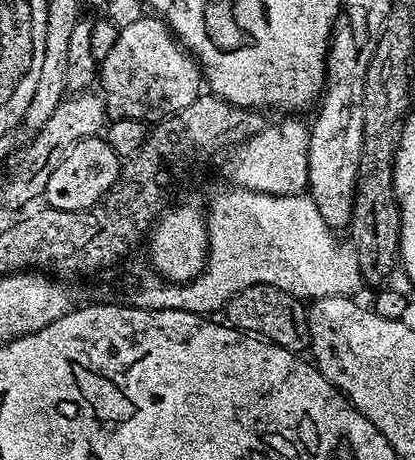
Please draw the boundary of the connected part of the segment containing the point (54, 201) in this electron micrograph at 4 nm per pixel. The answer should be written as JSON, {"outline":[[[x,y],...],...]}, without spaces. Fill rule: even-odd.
{"outline":[[[95,136],[81,138],[56,164],[52,176],[48,176],[44,202],[51,210],[86,210],[90,206],[96,206],[105,198],[106,193],[116,184],[118,173],[122,171],[122,162],[118,154],[110,147],[105,137]]]}

